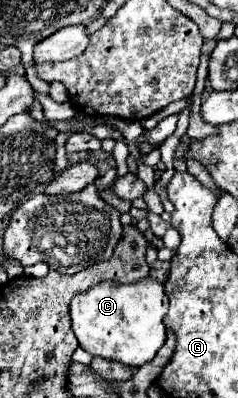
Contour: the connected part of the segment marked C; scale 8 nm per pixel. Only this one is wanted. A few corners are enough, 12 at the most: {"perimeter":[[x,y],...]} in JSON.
{"perimeter":[[163,284],[71,300],[83,350],[139,368],[165,342]]}

